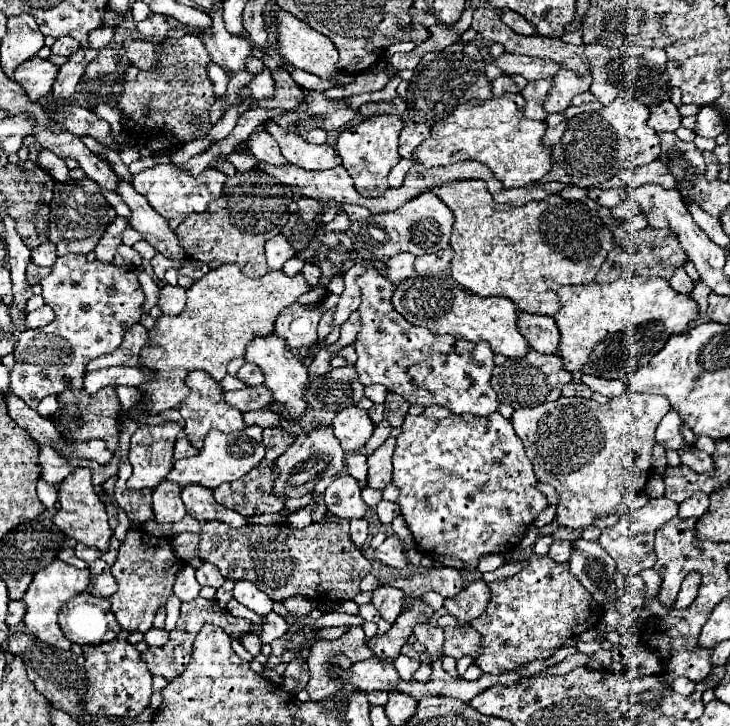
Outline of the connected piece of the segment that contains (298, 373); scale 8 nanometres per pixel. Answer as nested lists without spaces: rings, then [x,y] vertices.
[[[278,335],[274,337],[254,337],[254,341],[246,347],[244,359],[248,363],[254,363],[262,369],[264,373],[264,387],[268,387],[272,391],[272,397],[276,403],[282,405],[280,415],[288,417],[292,421],[298,421],[304,411],[310,407],[306,403],[306,389],[308,389],[308,367],[292,355],[290,347],[284,343],[284,339],[280,339]]]

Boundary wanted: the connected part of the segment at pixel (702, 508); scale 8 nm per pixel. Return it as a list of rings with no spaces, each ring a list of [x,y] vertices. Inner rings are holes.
[[[694,493],[692,497],[688,497],[686,501],[680,503],[680,517],[702,517],[708,509],[708,495],[706,493]]]

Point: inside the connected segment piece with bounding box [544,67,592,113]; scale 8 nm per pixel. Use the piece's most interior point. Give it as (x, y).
(567, 83)

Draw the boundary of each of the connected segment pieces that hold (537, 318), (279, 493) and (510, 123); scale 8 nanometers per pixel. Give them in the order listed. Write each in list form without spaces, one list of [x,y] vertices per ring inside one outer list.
[[[520,313],[520,331],[524,333],[528,345],[538,353],[544,353],[544,355],[558,353],[560,333],[552,317]]]
[[[318,427],[310,435],[298,437],[278,459],[276,459],[276,485],[272,493],[276,497],[304,497],[324,477],[334,477],[344,469],[344,449],[334,437],[330,427]]]
[[[506,93],[502,97],[492,97],[490,101],[470,101],[456,107],[446,119],[432,127],[430,139],[416,149],[414,161],[424,167],[436,167],[462,159],[474,159],[488,165],[506,189],[540,181],[552,163],[552,147],[542,143],[542,135],[548,125],[544,121],[526,119],[522,115],[524,105],[526,101],[520,93]]]

